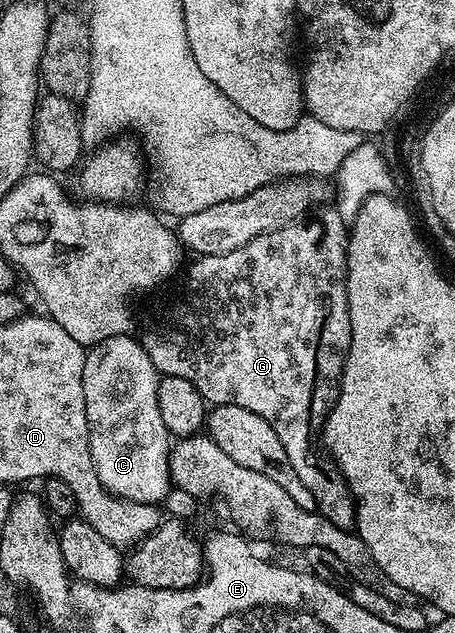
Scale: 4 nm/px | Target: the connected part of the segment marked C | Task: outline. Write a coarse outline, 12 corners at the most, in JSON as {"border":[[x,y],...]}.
{"border":[[130,334],[83,356],[89,449],[109,494],[166,500],[160,373]]}

